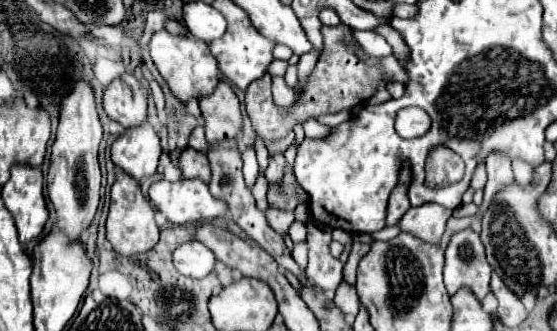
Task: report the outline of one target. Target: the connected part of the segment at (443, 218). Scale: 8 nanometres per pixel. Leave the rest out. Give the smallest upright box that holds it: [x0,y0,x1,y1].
[397,203,451,245]

